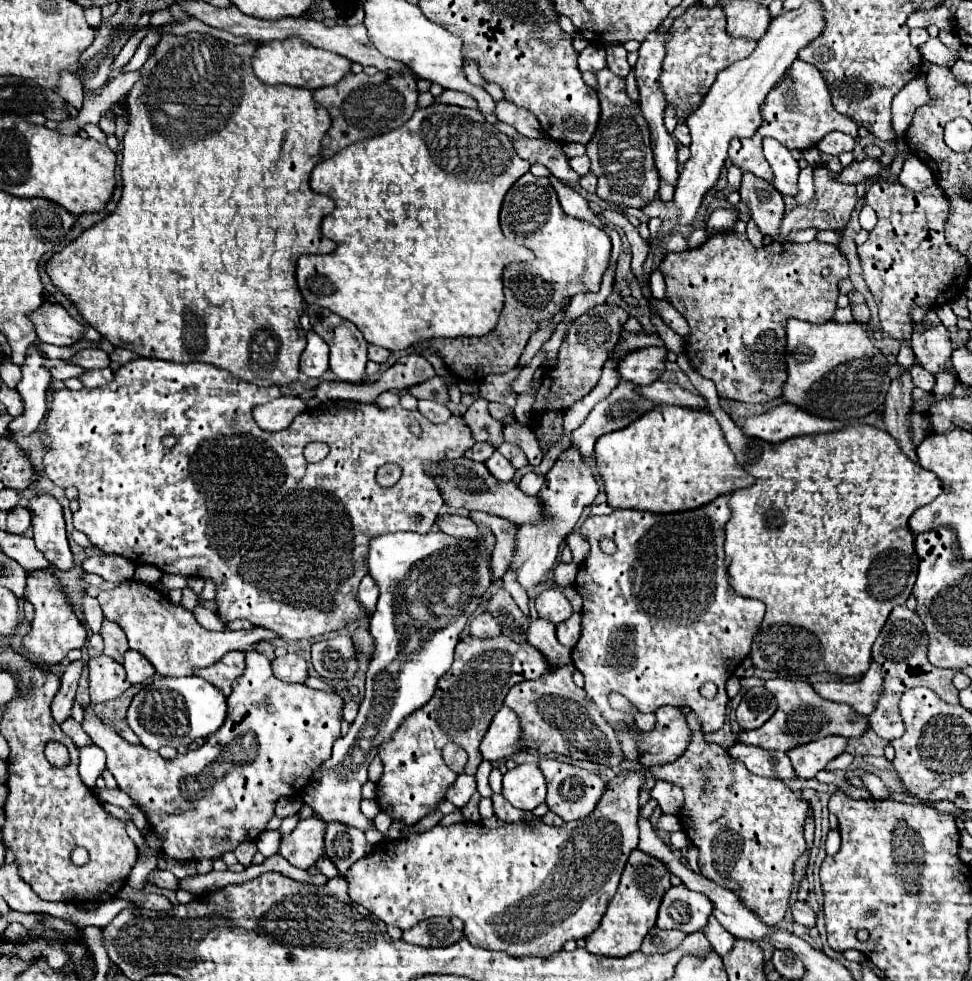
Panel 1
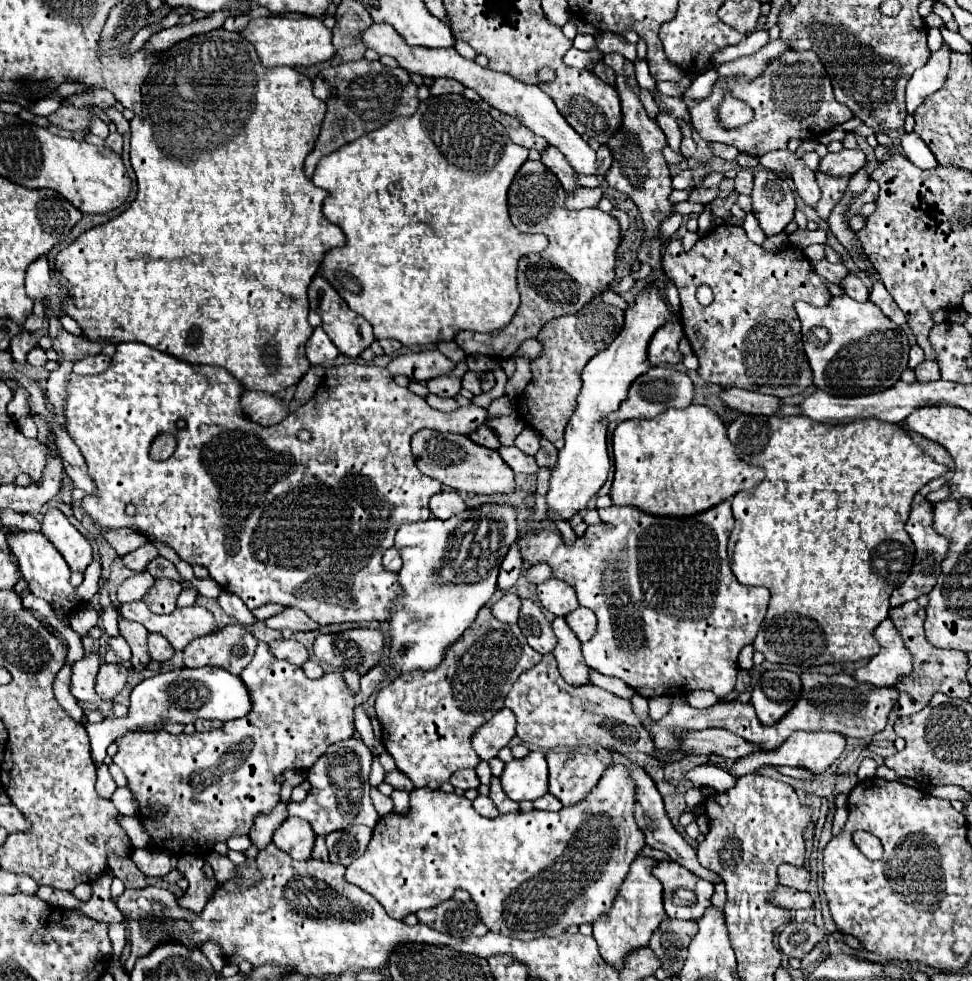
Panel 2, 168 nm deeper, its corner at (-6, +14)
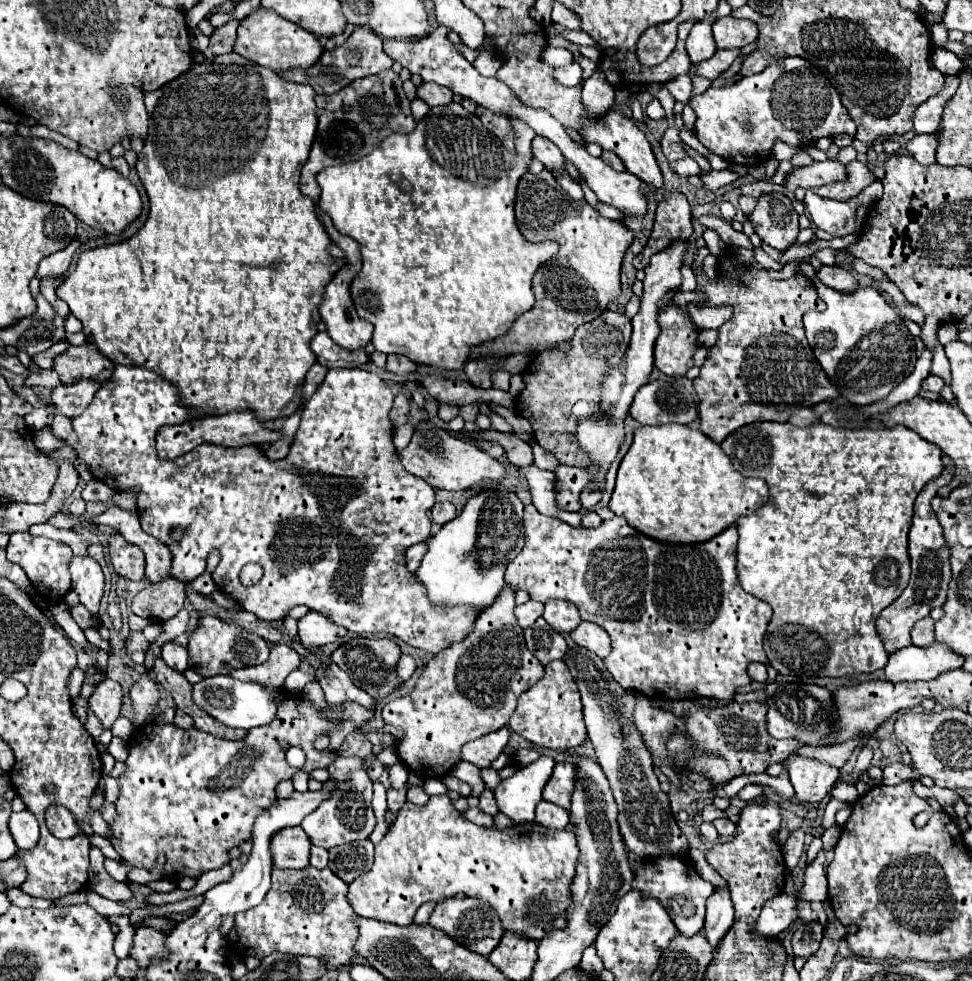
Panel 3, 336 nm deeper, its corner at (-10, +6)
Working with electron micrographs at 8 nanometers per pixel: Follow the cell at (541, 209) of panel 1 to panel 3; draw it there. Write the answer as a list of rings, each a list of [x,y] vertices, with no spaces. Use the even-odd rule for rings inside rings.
[[[546,168],[540,174],[526,172],[520,178],[516,222],[526,240],[554,240],[560,250],[552,260],[542,264],[532,278],[536,304],[524,312],[504,336],[474,346],[470,358],[502,360],[510,354],[556,348],[556,344],[570,340],[580,324],[598,318],[608,302],[620,294],[620,266],[626,248],[634,240],[632,230],[622,222],[602,218],[588,202],[574,202]]]

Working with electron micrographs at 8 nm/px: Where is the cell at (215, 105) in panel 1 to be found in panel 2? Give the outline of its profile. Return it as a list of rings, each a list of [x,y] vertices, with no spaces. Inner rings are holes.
[[[224,28],[202,36],[192,36],[190,40],[176,44],[176,48],[166,50],[164,58],[154,64],[146,82],[142,84],[142,100],[142,117],[135,116],[130,121],[130,162],[138,180],[138,196],[124,214],[106,224],[94,226],[78,236],[68,248],[58,252],[56,280],[60,280],[58,284],[68,290],[64,304],[66,308],[62,306],[62,310],[80,324],[84,336],[92,342],[142,342],[188,364],[220,366],[242,382],[246,390],[276,394],[298,384],[304,372],[312,366],[304,354],[304,344],[312,334],[312,326],[308,324],[308,284],[318,272],[324,254],[346,244],[344,232],[336,224],[328,222],[322,214],[326,190],[316,188],[302,172],[304,158],[310,154],[318,138],[326,104],[312,94],[310,78],[302,76],[294,68],[264,68],[254,46],[238,32],[228,32]]]

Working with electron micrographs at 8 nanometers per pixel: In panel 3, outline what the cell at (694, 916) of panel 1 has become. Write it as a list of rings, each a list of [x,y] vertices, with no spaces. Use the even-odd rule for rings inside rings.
[[[646,858],[644,866],[636,872],[632,888],[640,890],[646,898],[658,898],[670,914],[672,922],[684,936],[694,936],[704,926],[704,904],[714,894],[714,886],[698,876],[694,866],[684,858]]]

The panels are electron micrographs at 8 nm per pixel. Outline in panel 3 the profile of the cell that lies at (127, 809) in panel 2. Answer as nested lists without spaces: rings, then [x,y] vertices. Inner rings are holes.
[[[104,776],[104,780],[106,780],[106,790],[104,790],[106,802],[116,802],[118,796],[120,796],[120,784],[118,784],[118,778],[114,778],[114,776]]]

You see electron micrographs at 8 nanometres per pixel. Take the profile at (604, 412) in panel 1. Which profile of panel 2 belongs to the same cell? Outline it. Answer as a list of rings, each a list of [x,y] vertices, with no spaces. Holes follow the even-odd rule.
[[[654,366],[646,374],[642,374],[634,380],[634,384],[630,386],[628,398],[618,408],[618,412],[614,412],[610,416],[610,422],[618,424],[618,422],[624,422],[630,418],[656,418],[658,414],[666,412],[668,408],[686,408],[692,404],[692,400],[694,400],[694,386],[692,386],[692,380],[688,378],[688,374],[668,368],[668,366]]]

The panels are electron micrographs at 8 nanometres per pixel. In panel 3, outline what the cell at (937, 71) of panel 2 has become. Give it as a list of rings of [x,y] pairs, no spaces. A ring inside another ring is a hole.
[[[934,24],[934,26],[930,28],[930,32],[932,32],[932,42],[934,42],[934,46],[936,46],[936,48],[944,48],[944,44],[948,42],[948,30],[946,30],[942,24]]]

